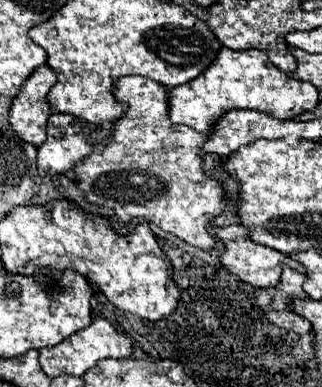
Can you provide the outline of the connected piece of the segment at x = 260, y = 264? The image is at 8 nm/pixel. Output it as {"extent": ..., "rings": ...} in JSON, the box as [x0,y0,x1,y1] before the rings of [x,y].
{"extent":[211,224,305,286],"rings":[[[223,224],[223,226],[213,226],[211,232],[215,234],[215,238],[219,238],[223,244],[225,244],[225,252],[219,256],[219,262],[221,266],[231,272],[233,276],[237,276],[239,280],[247,282],[247,284],[253,284],[253,286],[275,286],[279,282],[279,276],[281,276],[281,264],[287,264],[299,272],[305,272],[305,266],[291,260],[287,254],[281,254],[281,252],[275,252],[271,248],[265,248],[265,246],[259,246],[255,242],[251,242],[247,238],[247,228],[243,228],[241,224]]]}

